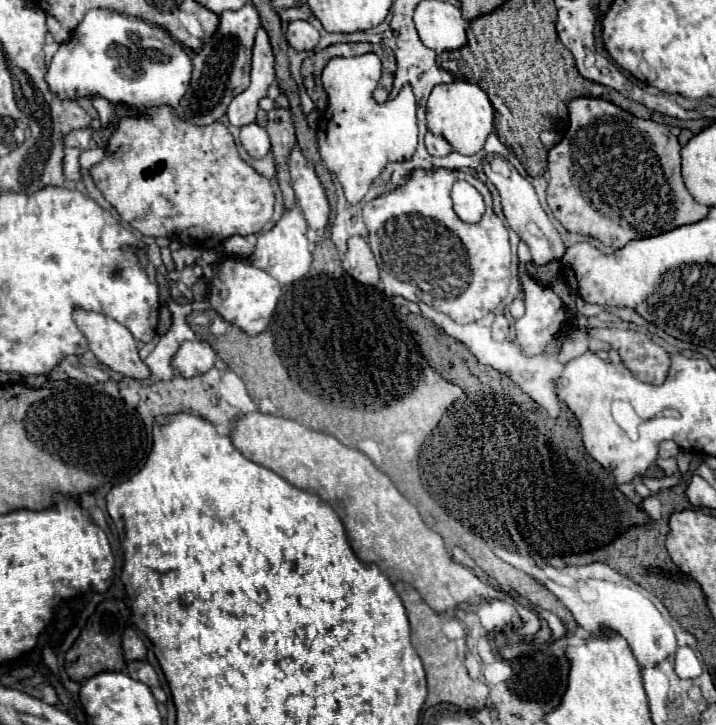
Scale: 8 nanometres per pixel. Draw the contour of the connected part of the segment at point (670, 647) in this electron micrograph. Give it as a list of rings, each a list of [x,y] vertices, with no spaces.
[[[599,579],[587,581],[587,589],[583,593],[579,593],[577,589],[557,585],[553,581],[541,581],[541,583],[559,597],[559,601],[573,613],[575,621],[583,629],[587,629],[593,637],[603,637],[607,631],[615,631],[621,637],[625,637],[635,659],[643,667],[655,667],[677,651],[673,627],[663,619],[663,615],[657,611],[651,599],[645,597],[641,591]]]

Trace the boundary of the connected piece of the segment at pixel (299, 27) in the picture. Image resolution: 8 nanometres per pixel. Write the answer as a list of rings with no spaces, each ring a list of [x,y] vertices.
[[[291,21],[287,29],[287,41],[297,51],[311,51],[319,43],[319,33],[307,21]]]

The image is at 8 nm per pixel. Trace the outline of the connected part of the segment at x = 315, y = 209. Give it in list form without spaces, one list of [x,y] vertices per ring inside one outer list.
[[[299,149],[291,151],[287,165],[299,209],[303,211],[311,229],[323,231],[329,221],[329,203],[321,187],[321,181],[315,175],[313,165],[305,159],[305,155]]]

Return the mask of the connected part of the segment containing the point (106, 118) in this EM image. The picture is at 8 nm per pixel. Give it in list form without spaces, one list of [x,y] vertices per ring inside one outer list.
[[[95,97],[95,99],[93,99],[93,105],[95,105],[95,109],[99,111],[101,125],[103,125],[103,127],[111,125],[111,123],[113,123],[113,105],[111,105],[109,101],[101,99],[101,97]]]

